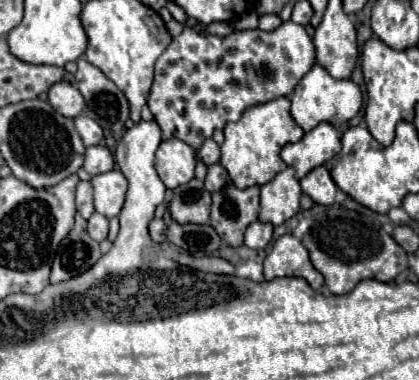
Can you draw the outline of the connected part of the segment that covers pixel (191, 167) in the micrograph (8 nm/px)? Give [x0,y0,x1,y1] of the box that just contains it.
[155,140,195,188]

